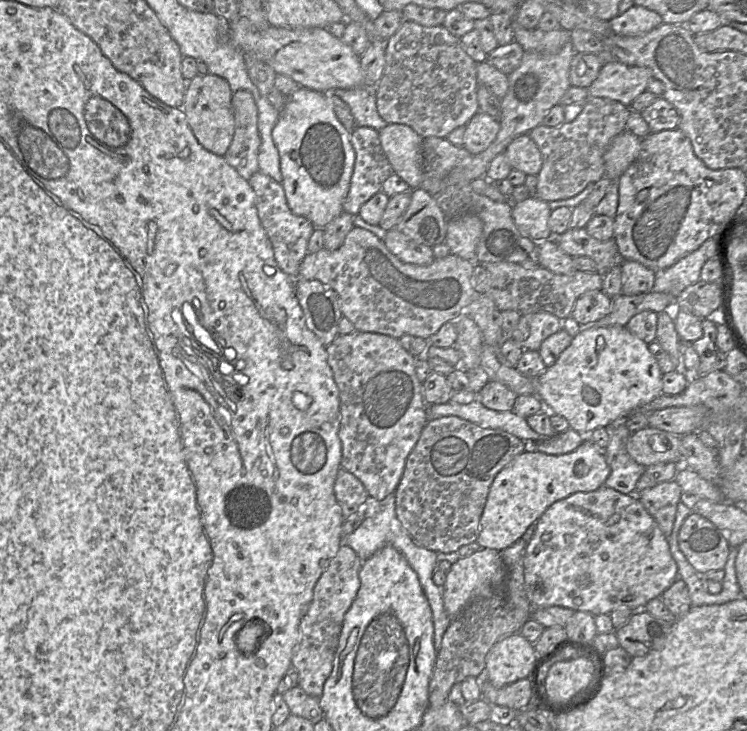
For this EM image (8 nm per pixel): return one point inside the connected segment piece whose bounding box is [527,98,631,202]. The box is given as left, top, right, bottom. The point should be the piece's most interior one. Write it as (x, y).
(572, 153)

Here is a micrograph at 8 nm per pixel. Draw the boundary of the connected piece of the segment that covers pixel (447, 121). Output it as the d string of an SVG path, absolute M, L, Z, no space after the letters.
M403 20L403 23L398 30L386 41L385 67L380 80L375 86L377 111L387 123L406 124L423 139L432 136L446 138L455 128L465 126L472 116L479 111L477 100L478 81L476 77L476 64L477 63L463 49L460 38L451 34L443 25L422 26L413 21Z

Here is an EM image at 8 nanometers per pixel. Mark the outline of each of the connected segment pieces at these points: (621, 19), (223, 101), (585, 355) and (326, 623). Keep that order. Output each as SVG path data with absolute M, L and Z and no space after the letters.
M636 4L608 22L612 31L622 36L642 35L663 23L658 13Z
M196 75L187 82L181 109L198 142L209 152L224 156L228 150L235 129L231 105L232 91L228 82L217 75Z
M625 326L588 328L582 329L574 336L571 344L560 354L555 364L546 368L536 379L536 395L544 404L545 410L551 414L564 417L568 421L571 429L583 435L588 435L597 428L615 426L617 423L627 418L632 412L638 410L641 406L662 395L662 375L656 359L648 350L648 344L632 334Z
M345 543L318 579L312 600L299 626L299 640L291 659L298 674L298 687L308 695L320 698L324 683L331 674L346 612L351 607L360 587L359 571L363 560Z

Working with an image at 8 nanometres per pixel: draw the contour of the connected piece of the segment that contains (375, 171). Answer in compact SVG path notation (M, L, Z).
M356 127L350 132L350 142L355 151L355 162L343 211L354 216L365 202L381 191L384 181L394 172L377 130Z

